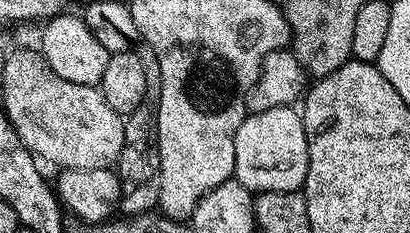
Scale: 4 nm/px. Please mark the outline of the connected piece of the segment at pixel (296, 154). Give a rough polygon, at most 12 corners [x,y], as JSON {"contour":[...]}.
{"contour":[[294,106],[247,113],[233,177],[251,192],[301,191],[308,140]]}

